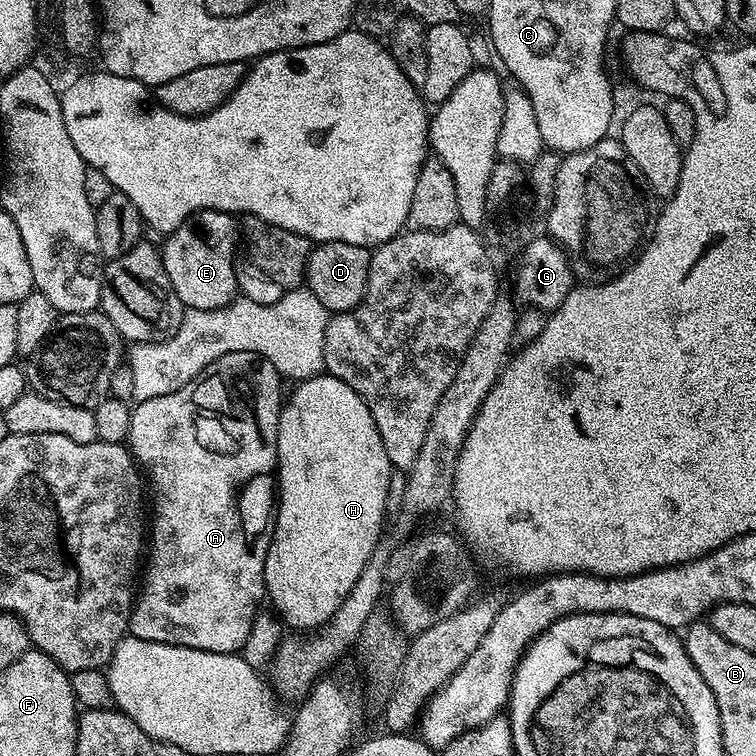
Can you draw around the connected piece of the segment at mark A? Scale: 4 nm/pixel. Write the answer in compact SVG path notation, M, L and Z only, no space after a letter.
M235 352L234 354L226 354L222 358L218 358L210 366L206 366L206 370L202 370L190 382L186 382L186 386L182 386L178 390L174 390L174 394L162 394L162 398L150 398L149 400L139 401L132 408L132 421L130 422L130 434L126 441L127 447L130 449L137 465L146 473L146 480L152 483L152 492L156 495L156 513L150 516L150 551L146 556L146 567L142 572L142 583L139 585L138 591L134 596L132 606L132 615L128 618L128 632L133 636L149 640L150 642L162 642L163 644L177 644L178 646L186 646L187 648L201 648L207 652L235 652L239 653L244 647L246 638L252 629L252 623L257 612L261 611L262 604L260 599L265 599L264 590L264 567L266 566L266 554L270 550L270 542L272 541L272 529L274 527L274 505L278 500L278 422L280 421L280 409L282 407L282 396L280 400L280 383L282 377L276 368L267 358L260 356L257 352Z

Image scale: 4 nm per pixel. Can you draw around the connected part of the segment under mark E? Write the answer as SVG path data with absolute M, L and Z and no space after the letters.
M202 211L196 213L195 216L184 221L182 226L178 226L173 232L167 233L165 244L162 244L162 255L164 257L164 269L166 270L166 278L170 278L170 286L174 286L174 294L178 294L178 298L184 303L185 309L191 310L197 308L198 310L214 310L221 308L227 304L231 304L233 300L237 299L238 292L236 292L236 264L232 261L232 255L236 252L236 224L231 215L227 212L210 212Z

